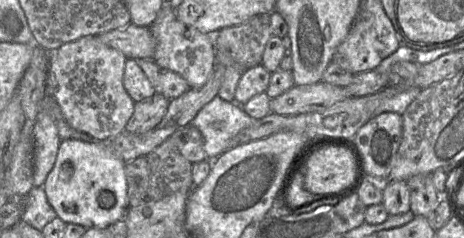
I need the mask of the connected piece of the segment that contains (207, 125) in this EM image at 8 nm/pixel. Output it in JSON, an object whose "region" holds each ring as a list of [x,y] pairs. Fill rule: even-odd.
{"region":[[[216,95],[189,124],[202,133],[207,160],[215,160],[234,148],[233,138],[255,120],[236,102],[225,101]]]}

